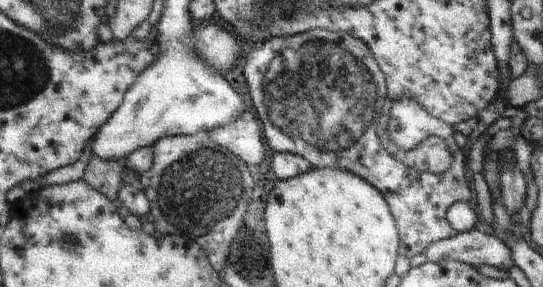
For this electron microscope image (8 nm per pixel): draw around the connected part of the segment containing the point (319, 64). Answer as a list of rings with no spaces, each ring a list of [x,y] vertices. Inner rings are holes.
[[[308,30],[304,34],[294,34],[294,36],[284,36],[284,38],[270,38],[264,40],[262,44],[256,44],[242,58],[242,76],[248,84],[248,92],[252,96],[252,108],[250,112],[258,118],[264,134],[264,142],[272,152],[276,154],[294,154],[304,158],[312,170],[344,170],[360,176],[368,184],[372,184],[380,196],[384,196],[394,220],[396,220],[396,230],[398,230],[398,254],[406,256],[408,260],[424,252],[426,246],[432,242],[448,240],[454,238],[458,232],[446,222],[446,210],[452,204],[472,204],[472,192],[468,188],[468,182],[464,180],[464,164],[466,164],[466,152],[458,148],[452,140],[454,132],[452,126],[440,122],[438,118],[430,118],[430,114],[422,112],[422,132],[424,134],[434,134],[444,140],[448,152],[452,154],[452,164],[446,172],[442,174],[430,174],[430,172],[420,172],[416,168],[408,168],[400,160],[396,160],[392,154],[388,154],[380,138],[376,134],[378,128],[378,116],[382,112],[382,102],[386,94],[386,82],[384,76],[378,68],[378,64],[372,58],[370,48],[354,38],[348,32],[328,32],[328,30]],[[424,126],[430,126],[432,130],[424,130]]]

